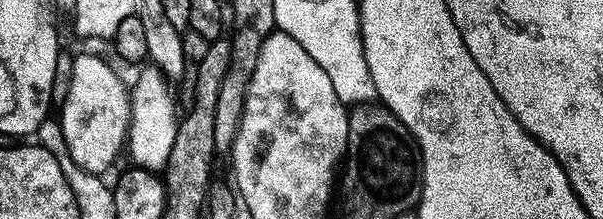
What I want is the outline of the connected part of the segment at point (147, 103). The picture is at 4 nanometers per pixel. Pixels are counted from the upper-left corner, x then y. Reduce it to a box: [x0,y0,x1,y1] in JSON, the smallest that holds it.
[127,67,179,170]

